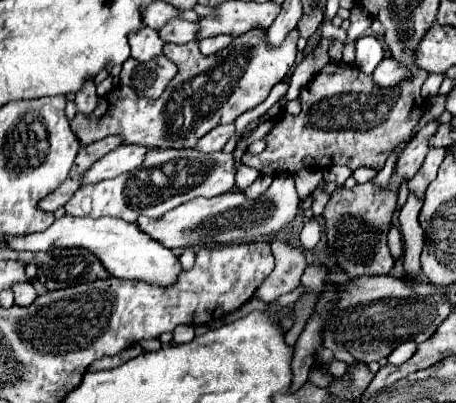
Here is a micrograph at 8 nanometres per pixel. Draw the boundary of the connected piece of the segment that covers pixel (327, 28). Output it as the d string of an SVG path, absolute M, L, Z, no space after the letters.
M331 21L326 22L322 31L322 37L338 39L343 46L345 46L347 39L346 31L340 27L335 27Z

